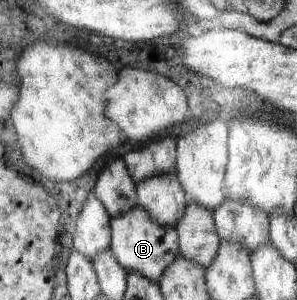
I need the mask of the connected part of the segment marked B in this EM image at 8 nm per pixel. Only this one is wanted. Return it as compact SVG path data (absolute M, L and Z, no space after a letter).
M139 204L128 212L112 216L111 225L111 246L128 270L141 270L147 277L159 282L182 255L178 228L160 224L150 211Z

